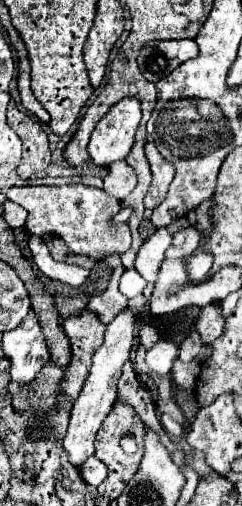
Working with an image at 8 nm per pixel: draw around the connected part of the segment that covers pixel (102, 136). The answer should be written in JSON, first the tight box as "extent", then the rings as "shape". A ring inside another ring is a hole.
{"extent":[88,98,140,166],"shape":[[[134,98],[120,100],[110,108],[110,112],[96,124],[88,144],[88,154],[96,166],[110,166],[128,156],[140,116],[140,102]]]}

